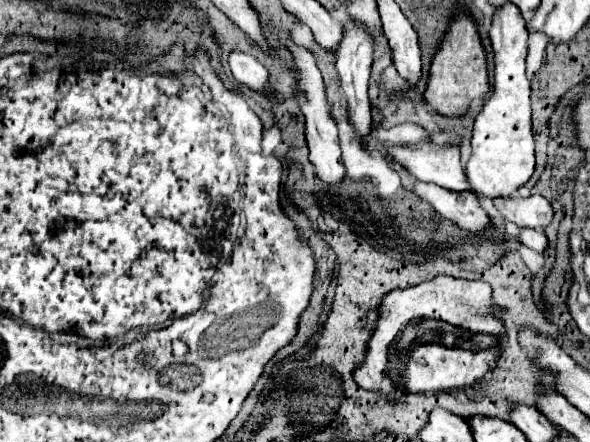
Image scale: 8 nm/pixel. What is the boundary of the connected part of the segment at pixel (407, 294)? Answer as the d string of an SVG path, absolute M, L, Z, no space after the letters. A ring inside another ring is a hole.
M448 275L388 293L366 359L354 371L356 383L370 393L400 401L406 393L436 393L482 381L498 365L502 343L508 339L502 319L496 319L496 307L492 311L488 307L492 307L488 283ZM472 343L480 343L480 349L470 351Z

